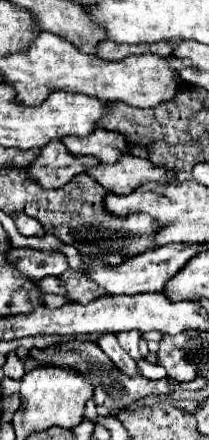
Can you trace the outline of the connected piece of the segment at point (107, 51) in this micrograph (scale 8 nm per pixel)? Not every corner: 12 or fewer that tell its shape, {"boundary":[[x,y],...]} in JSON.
{"boundary":[[105,39],[97,55],[121,61],[135,53],[151,53],[151,45],[123,45]]}

